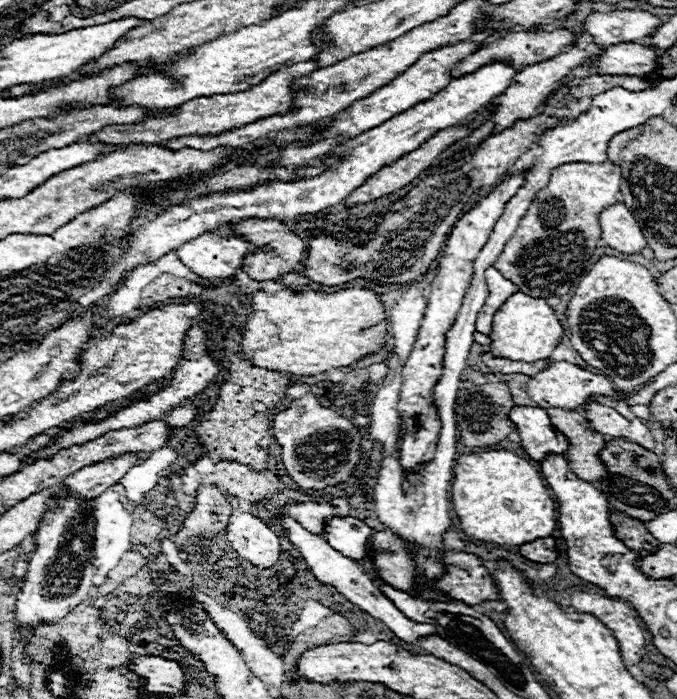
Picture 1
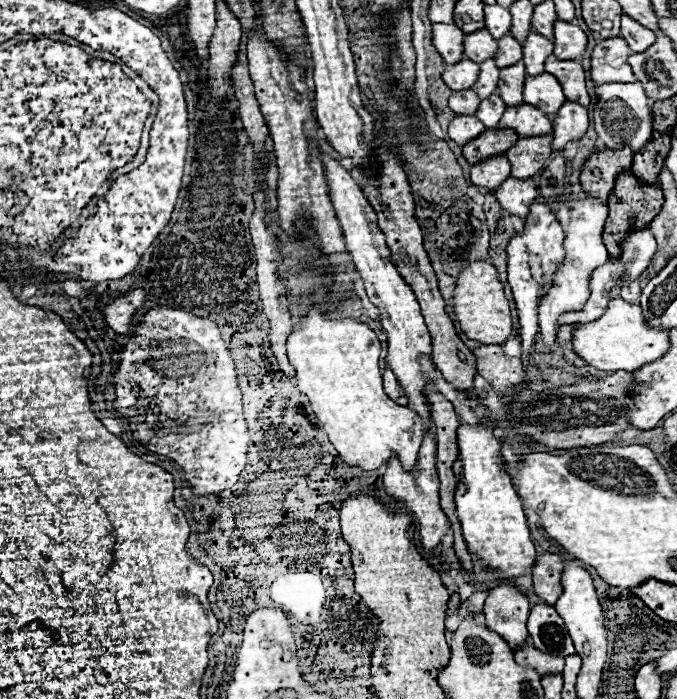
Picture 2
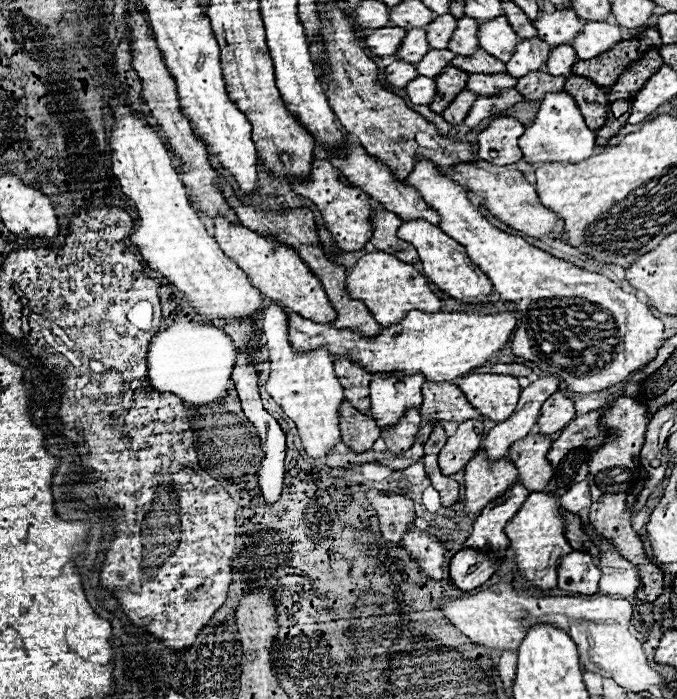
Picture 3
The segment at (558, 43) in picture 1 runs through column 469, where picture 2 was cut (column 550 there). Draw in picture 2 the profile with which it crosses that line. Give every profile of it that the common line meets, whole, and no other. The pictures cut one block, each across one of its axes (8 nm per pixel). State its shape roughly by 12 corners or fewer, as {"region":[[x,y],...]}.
{"region":[[546,60],[568,100],[590,106],[584,68],[576,60]]}

